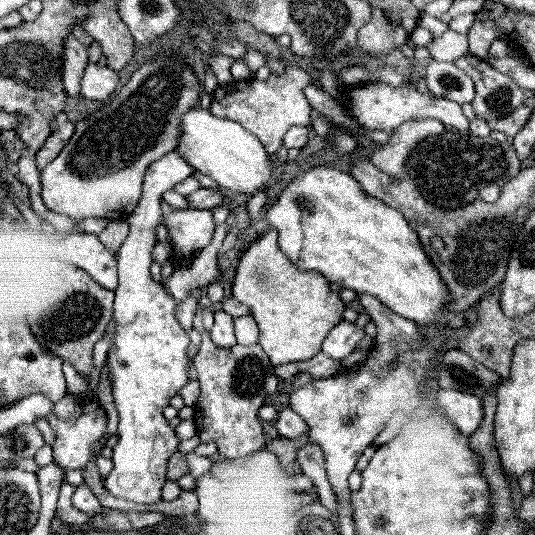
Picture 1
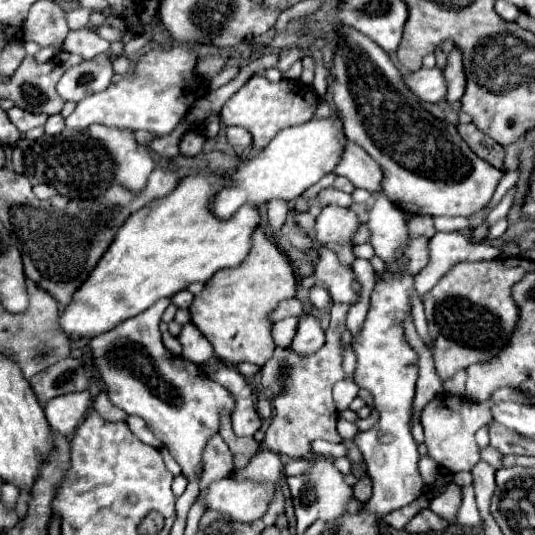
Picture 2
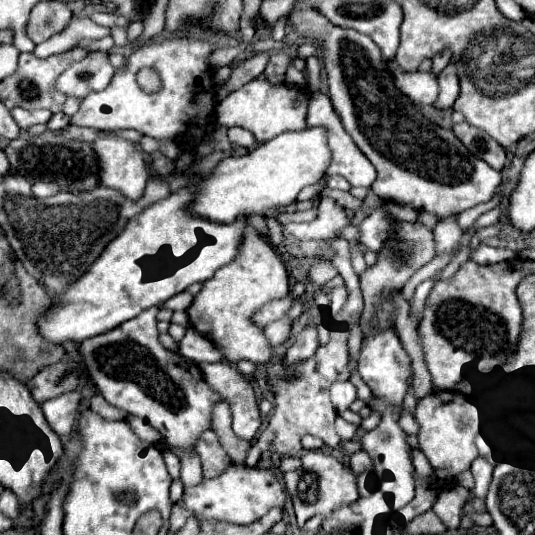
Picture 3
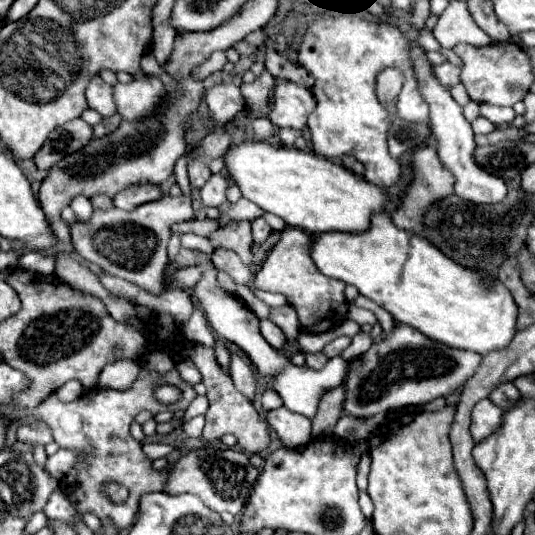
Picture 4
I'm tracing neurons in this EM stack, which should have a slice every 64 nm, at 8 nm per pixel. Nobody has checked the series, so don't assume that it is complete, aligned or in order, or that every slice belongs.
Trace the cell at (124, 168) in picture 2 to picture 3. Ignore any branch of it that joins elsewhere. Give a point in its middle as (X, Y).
(123, 166)

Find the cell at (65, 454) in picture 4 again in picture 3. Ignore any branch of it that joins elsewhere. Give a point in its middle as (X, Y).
(483, 471)

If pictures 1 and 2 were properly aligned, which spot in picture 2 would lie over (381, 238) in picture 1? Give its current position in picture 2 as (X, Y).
(153, 238)

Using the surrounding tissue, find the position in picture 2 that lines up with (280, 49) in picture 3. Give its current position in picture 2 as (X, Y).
(280, 49)

